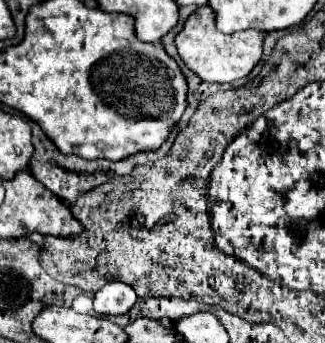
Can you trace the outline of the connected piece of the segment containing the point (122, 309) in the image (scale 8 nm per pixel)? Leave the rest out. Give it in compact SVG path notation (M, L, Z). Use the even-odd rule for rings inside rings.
M113 281L95 293L93 305L99 315L121 315L121 313L127 313L135 305L135 301L137 301L137 295L131 285Z

